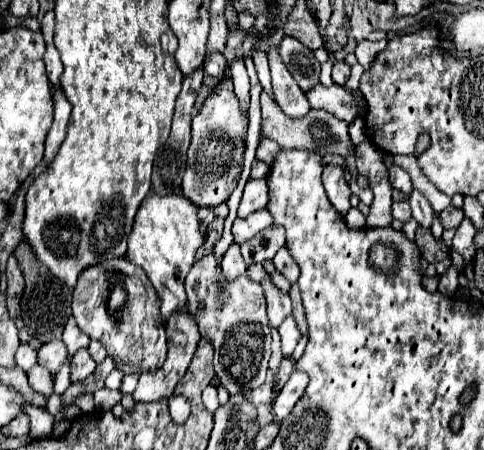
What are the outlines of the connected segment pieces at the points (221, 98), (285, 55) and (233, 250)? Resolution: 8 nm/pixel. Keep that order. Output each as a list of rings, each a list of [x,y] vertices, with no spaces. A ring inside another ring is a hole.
[[[222,80],[206,98],[202,110],[192,120],[192,144],[188,148],[188,162],[182,180],[184,198],[194,206],[214,208],[226,202],[236,188],[244,162],[244,142],[246,142],[248,118],[240,112],[238,100],[232,90],[232,80]]]
[[[284,36],[282,44],[278,46],[278,52],[280,52],[282,62],[288,66],[290,74],[294,76],[294,80],[298,82],[302,90],[318,84],[320,62],[314,58],[310,48],[306,48],[300,40],[292,36]]]
[[[232,244],[228,248],[228,252],[224,254],[224,260],[222,260],[222,270],[226,274],[226,280],[236,280],[238,276],[242,276],[246,272],[246,264],[242,260],[242,254],[240,254],[240,246],[238,244]]]

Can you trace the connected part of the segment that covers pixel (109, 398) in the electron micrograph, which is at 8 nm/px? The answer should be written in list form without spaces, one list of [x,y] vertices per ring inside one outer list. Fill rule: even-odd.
[[[102,388],[102,390],[94,392],[94,402],[96,402],[98,410],[112,410],[112,406],[120,402],[120,398],[122,398],[122,394],[118,390]]]

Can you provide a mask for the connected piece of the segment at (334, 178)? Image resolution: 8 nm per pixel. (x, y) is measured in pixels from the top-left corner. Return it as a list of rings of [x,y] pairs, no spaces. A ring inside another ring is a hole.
[[[326,164],[324,174],[322,174],[322,182],[324,182],[326,194],[328,194],[330,202],[332,202],[332,206],[336,208],[338,214],[344,216],[350,210],[352,192],[344,178],[343,169],[334,164]]]

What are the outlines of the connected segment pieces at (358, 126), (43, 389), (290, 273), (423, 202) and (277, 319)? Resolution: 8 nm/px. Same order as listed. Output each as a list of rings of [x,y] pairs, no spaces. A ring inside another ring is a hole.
[[[358,118],[354,122],[350,122],[350,136],[354,140],[354,146],[358,146],[362,140],[366,140],[366,132],[364,132],[364,120]]]
[[[34,364],[30,368],[30,372],[26,372],[28,376],[28,382],[34,390],[38,390],[40,394],[44,396],[50,396],[50,390],[52,390],[52,374],[46,372],[46,368],[42,368],[40,364]]]
[[[280,248],[272,262],[274,262],[276,270],[278,270],[284,278],[288,278],[290,282],[296,282],[296,280],[298,280],[298,276],[300,276],[300,268],[298,268],[296,260],[290,256],[290,252],[286,252],[286,248]]]
[[[414,190],[408,198],[410,206],[412,206],[412,216],[414,220],[422,226],[422,228],[430,228],[432,226],[432,220],[434,220],[434,210],[430,206],[430,202],[426,200],[424,194],[420,194],[418,190]]]
[[[262,282],[262,290],[266,296],[266,308],[268,308],[268,318],[270,326],[278,328],[280,322],[292,314],[292,302],[290,296],[280,292],[272,282]]]

